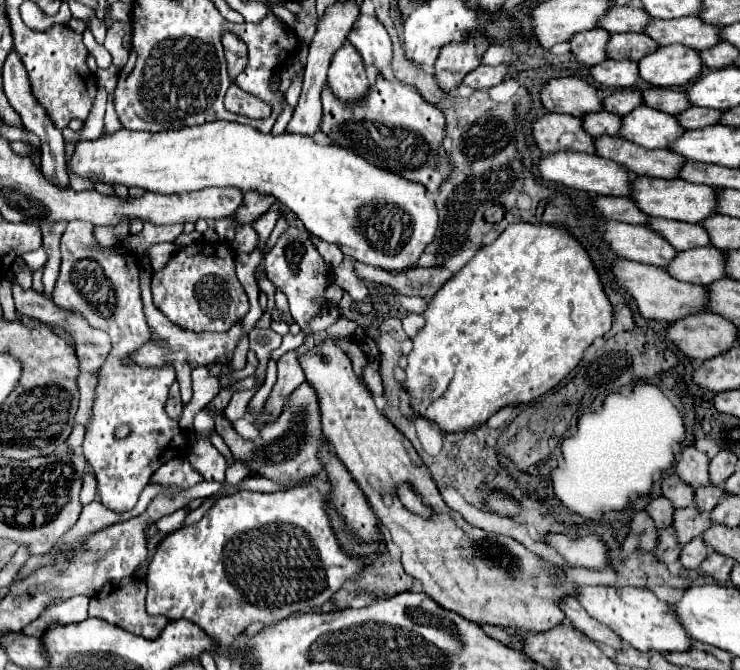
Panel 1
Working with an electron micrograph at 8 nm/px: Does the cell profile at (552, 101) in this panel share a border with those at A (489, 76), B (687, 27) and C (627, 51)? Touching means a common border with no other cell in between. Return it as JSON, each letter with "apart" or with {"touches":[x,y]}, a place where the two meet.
{"A":"apart","B":"apart","C":"apart"}

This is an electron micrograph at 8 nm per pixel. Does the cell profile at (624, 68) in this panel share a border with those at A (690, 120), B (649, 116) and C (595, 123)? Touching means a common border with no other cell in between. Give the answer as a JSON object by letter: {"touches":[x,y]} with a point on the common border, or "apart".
{"A":"apart","B":"apart","C":"apart"}

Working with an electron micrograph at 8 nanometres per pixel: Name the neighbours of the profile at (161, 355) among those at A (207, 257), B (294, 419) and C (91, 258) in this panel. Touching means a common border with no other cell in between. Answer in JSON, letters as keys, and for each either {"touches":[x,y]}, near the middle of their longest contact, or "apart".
{"A":{"touches":[178,325]},"B":"apart","C":{"touches":[151,330]}}

